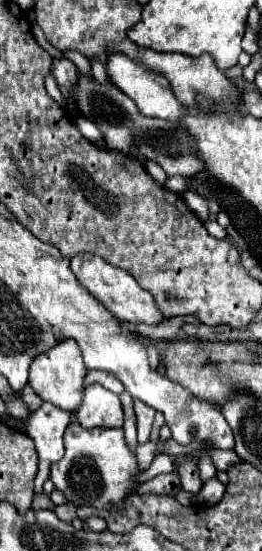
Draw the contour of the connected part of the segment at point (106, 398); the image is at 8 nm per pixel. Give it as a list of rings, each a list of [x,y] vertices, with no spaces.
[[[90,384],[82,408],[76,412],[76,420],[82,428],[122,428],[124,414],[118,394],[100,384]]]

